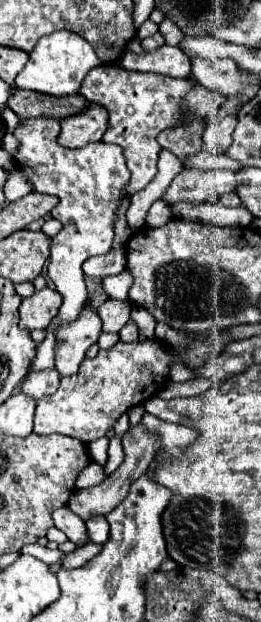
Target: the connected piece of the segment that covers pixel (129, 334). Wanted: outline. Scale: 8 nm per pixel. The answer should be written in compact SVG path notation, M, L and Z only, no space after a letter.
M128 321L122 329L120 329L120 341L124 341L124 343L132 343L132 341L138 341L138 337L140 337L140 333L138 333L138 327L132 323L132 321Z

